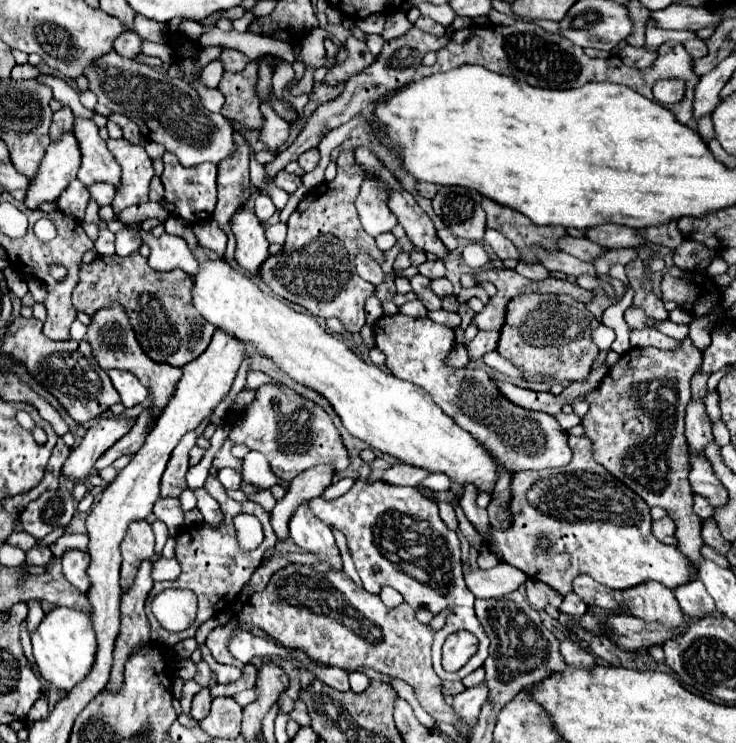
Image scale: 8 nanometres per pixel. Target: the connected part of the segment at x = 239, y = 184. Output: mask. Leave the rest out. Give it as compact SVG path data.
M234 131L234 153L230 159L218 163L218 203L214 211L214 219L218 227L224 229L230 223L232 213L244 205L252 195L250 185L250 147L244 139L242 131Z

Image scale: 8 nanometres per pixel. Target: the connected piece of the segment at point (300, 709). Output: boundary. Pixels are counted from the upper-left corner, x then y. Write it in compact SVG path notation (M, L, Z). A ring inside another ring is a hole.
M296 701L296 703L294 703L294 709L292 709L290 717L292 717L298 725L310 725L310 717L306 715L306 707L304 707L302 701Z

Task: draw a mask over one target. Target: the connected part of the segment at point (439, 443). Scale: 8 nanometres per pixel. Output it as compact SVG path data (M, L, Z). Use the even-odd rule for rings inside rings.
M222 259L202 263L194 277L192 303L208 323L228 331L242 343L250 343L256 353L272 359L298 385L320 393L338 413L344 427L372 449L432 473L442 471L460 485L472 481L478 491L492 493L498 479L496 463L426 391L362 361L344 341L320 327L312 315L294 311L278 297L262 291L244 271L232 269Z

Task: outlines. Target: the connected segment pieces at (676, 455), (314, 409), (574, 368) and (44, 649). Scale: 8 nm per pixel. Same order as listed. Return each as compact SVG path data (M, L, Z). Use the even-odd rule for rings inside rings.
M684 337L684 339L680 341L680 347L674 349L674 351L664 351L664 349L658 349L658 347L634 347L634 349L630 349L628 353L624 353L624 355L620 357L620 361L606 373L606 377L604 377L602 383L600 383L600 389L598 389L596 393L588 393L588 395L584 397L584 399L590 401L590 409L588 409L588 413L584 415L584 419L582 419L582 425L586 427L586 437L590 437L590 439L594 441L596 461L600 461L612 475L616 475L616 477L618 477L622 483L626 483L632 491L636 491L636 493L648 503L648 507L662 507L662 509L666 509L666 511L670 513L670 517L672 517L674 523L676 523L678 549L680 549L680 553L684 553L684 557L690 559L690 563L692 563L694 567L698 567L700 561L702 561L700 549L702 549L704 541L702 541L702 537L700 537L700 517L692 511L692 487L690 487L690 483L688 483L688 459L690 459L690 455L688 455L688 443L686 443L686 435L684 435L684 413L686 413L686 405L690 403L690 377L700 369L700 361L702 361L700 351L694 347L694 343L692 343L690 337Z
M268 383L256 389L256 403L244 411L242 421L232 427L228 439L260 451L268 459L272 471L286 481L292 481L318 463L332 463L338 473L348 467L348 453L328 413L286 385Z
M522 293L508 303L506 323L500 331L498 353L512 361L530 377L550 375L558 381L580 381L590 375L590 367L600 349L592 341L592 331L600 321L586 309L584 303L570 295L538 295Z
M54 607L44 615L44 619L30 633L30 637L34 647L34 659L36 665L40 667L40 677L62 691L70 691L80 679L84 679L94 663L94 655L96 655L94 629L90 625L88 615L76 609Z

